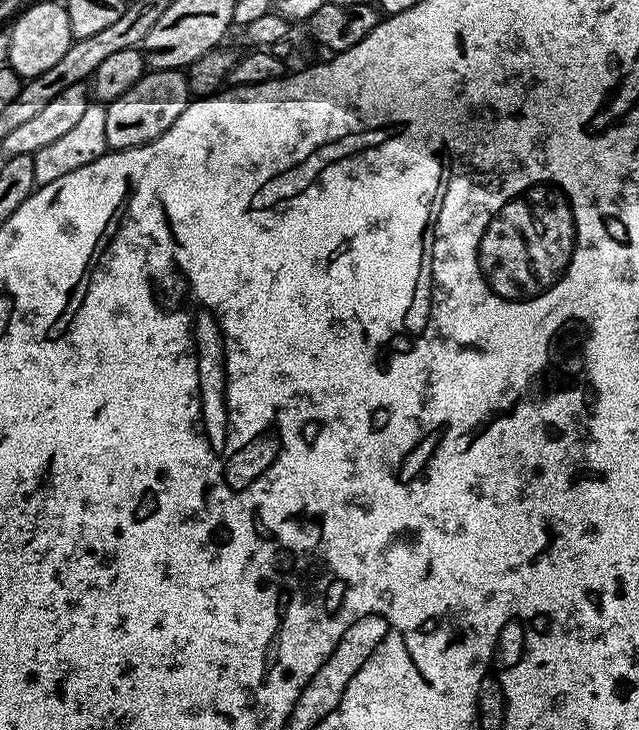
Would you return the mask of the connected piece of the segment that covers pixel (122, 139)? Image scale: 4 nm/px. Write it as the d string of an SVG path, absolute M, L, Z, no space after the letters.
M179 68L148 70L141 80L134 82L122 98L107 101L106 104L106 142L109 149L141 148L143 144L154 142L186 110L190 103L188 77Z

